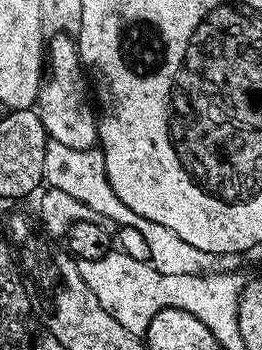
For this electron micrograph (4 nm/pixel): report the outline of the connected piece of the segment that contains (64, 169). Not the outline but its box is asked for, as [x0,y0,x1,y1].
[44,141,242,276]

